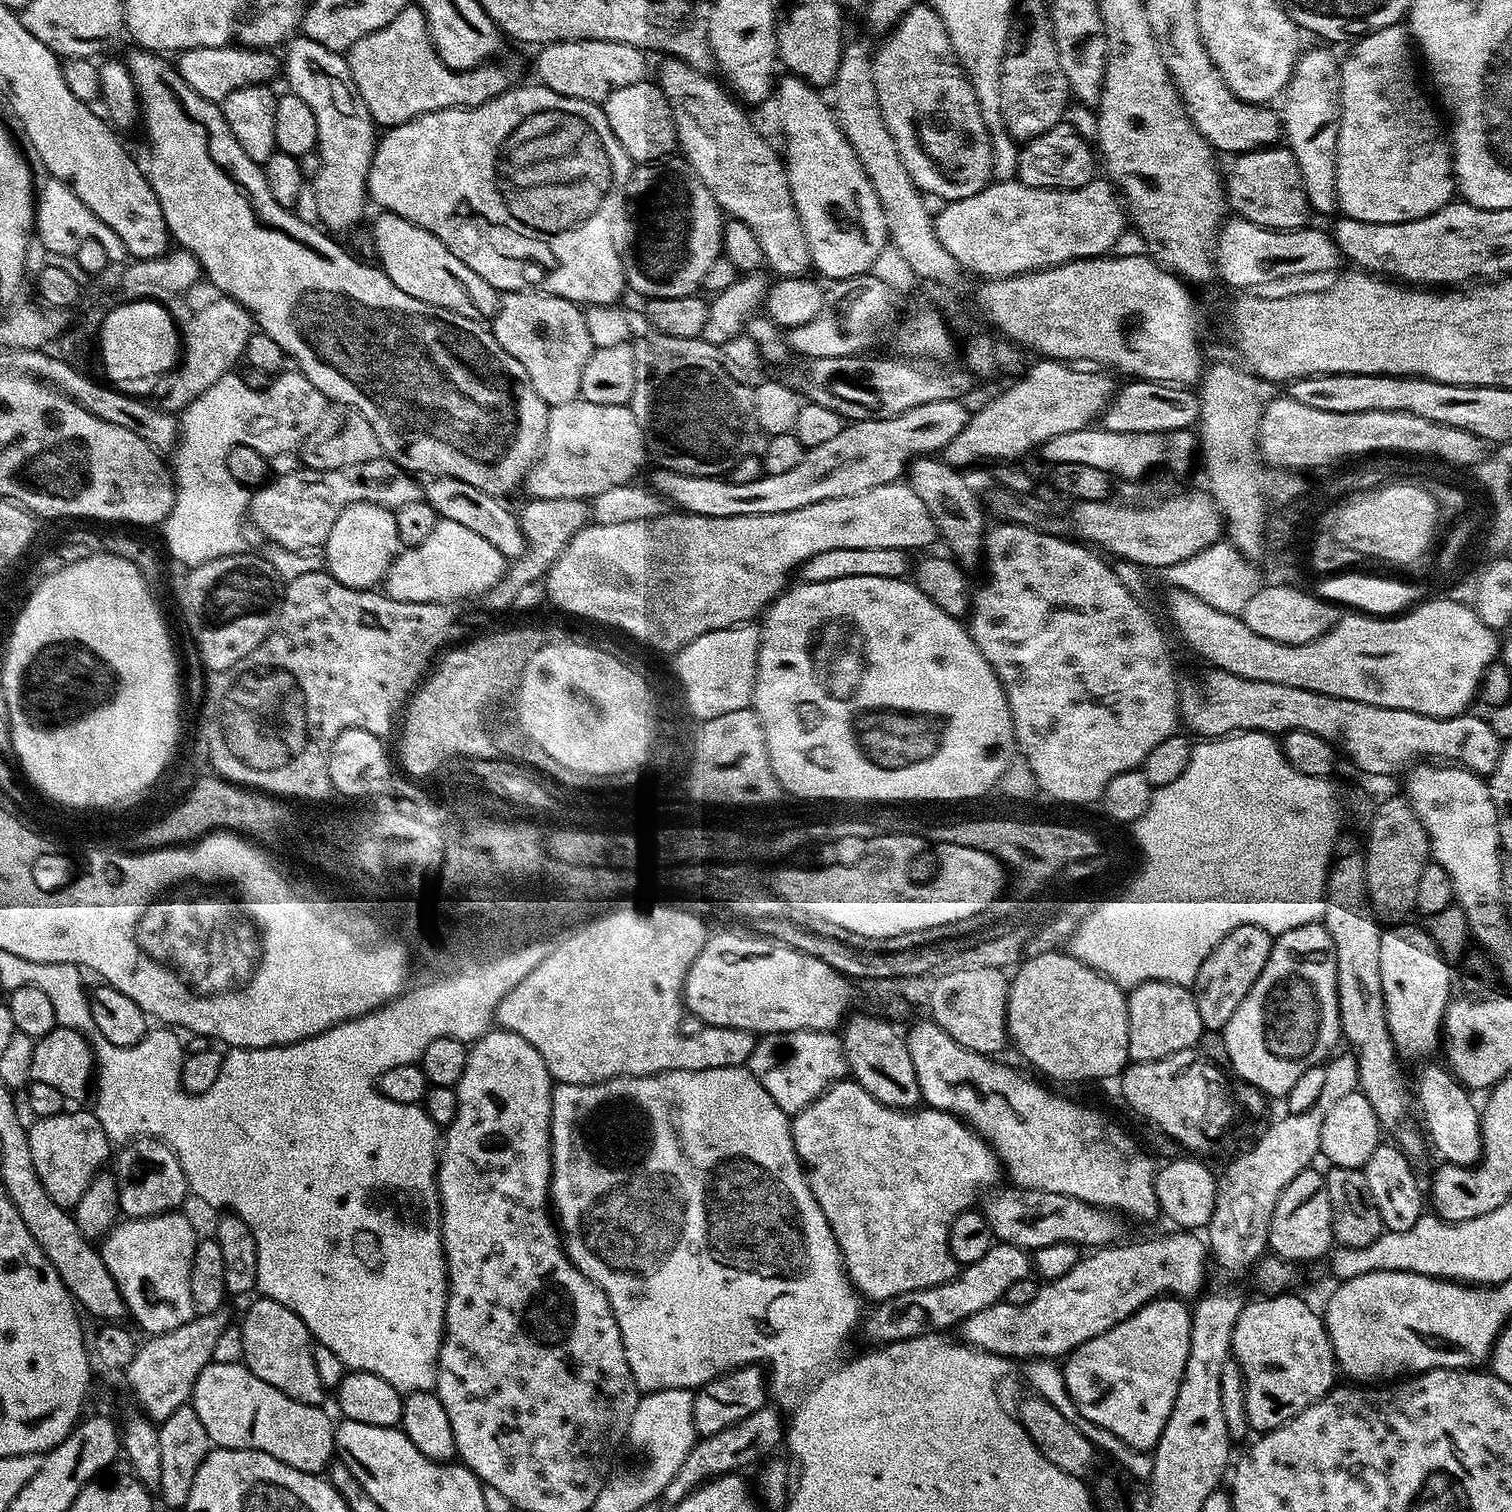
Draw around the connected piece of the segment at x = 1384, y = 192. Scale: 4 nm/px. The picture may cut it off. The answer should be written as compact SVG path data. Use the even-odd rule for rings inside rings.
M1403 23L1391 24L1368 36L1359 37L1351 45L1348 57L1340 60L1340 129L1338 130L1338 146L1336 147L1336 173L1338 174L1339 211L1343 215L1362 222L1410 222L1418 218L1426 218L1438 209L1453 203L1457 195L1456 177L1454 175L1454 157L1452 146L1447 139L1440 137L1440 128L1436 125L1436 116L1424 97L1424 92L1416 88L1416 64L1412 61L1414 44L1410 33Z

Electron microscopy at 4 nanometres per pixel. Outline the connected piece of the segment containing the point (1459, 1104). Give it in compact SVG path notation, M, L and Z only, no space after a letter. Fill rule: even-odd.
M1427 1064L1423 1065L1425 1068L1416 1076L1416 1088L1414 1084L1414 1100L1420 1103L1420 1112L1424 1115L1423 1131L1431 1147L1432 1144L1436 1147L1441 1161L1471 1168L1473 1164L1480 1163L1480 1154L1484 1150L1480 1133L1481 1109L1472 1101L1473 1093L1447 1067Z

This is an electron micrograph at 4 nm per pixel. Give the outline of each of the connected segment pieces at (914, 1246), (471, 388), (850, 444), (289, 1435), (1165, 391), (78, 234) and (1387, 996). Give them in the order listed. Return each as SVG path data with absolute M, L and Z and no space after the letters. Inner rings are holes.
M851 1078L839 1080L837 1084L826 1089L813 1104L806 1106L801 1112L795 1113L791 1117L791 1122L796 1157L800 1159L804 1174L808 1178L810 1190L818 1202L822 1214L826 1214L830 1230L838 1242L840 1254L844 1257L844 1271L847 1272L852 1287L860 1293L865 1301L879 1302L886 1298L894 1298L898 1294L906 1294L910 1290L938 1286L956 1276L958 1265L950 1254L948 1245L950 1222L954 1222L954 1218L958 1218L958 1214L969 1211L975 1205L972 1203L975 1202L976 1195L978 1195L978 1200L981 1193L991 1189L997 1183L995 1180L1002 1176L1002 1165L996 1159L996 1153L978 1133L972 1131L963 1120L937 1108L921 1106L915 1110L901 1110L886 1106L882 1102L878 1102L878 1098L874 1098L861 1084L857 1084Z
M132 50L129 56L126 56L128 70L134 80L136 94L140 98L140 111L142 113L142 128L148 131L148 144L152 147L152 157L146 163L146 175L152 184L154 194L158 198L158 202L162 206L162 218L168 227L168 235L173 241L176 240L183 251L194 254L194 258L200 263L201 273L209 280L214 287L217 288L217 293L223 294L227 299L237 300L241 306L249 314L251 314L255 327L261 332L270 334L270 338L274 338L274 342L278 342L278 346L282 346L285 357L289 361L292 360L295 367L306 378L310 378L310 382L314 382L314 386L318 386L318 390L323 394L325 401L345 404L354 410L358 410L362 414L362 418L366 418L366 422L370 422L370 427L374 429L374 434L378 434L378 442L380 443L380 451L387 459L393 460L399 468L404 469L409 474L417 474L416 472L425 472L425 477L431 478L434 476L449 476L456 478L462 482L470 482L470 486L478 486L478 490L486 490L491 496L507 497L507 492L512 492L515 488L519 489L524 483L524 477L528 475L528 471L532 465L536 463L536 457L540 455L544 447L544 435L546 434L546 422L548 421L549 404L542 398L538 398L538 390L534 390L534 386L530 386L530 378L526 374L526 370L522 366L522 362L518 362L518 358L510 358L510 354L506 354L506 350L502 350L502 346L496 339L492 337L491 331L481 321L471 320L462 314L454 314L454 310L446 310L442 306L430 306L426 302L418 302L418 298L410 298L410 294L405 294L404 291L398 290L398 286L394 286L394 282L390 282L390 278L384 273L384 269L377 266L375 263L363 264L360 260L355 260L342 245L339 244L339 239L333 238L323 227L317 226L315 223L307 224L300 216L295 216L295 211L283 208L278 202L274 202L274 194L270 194L270 186L266 186L266 178L264 177L264 169L261 165L255 164L250 158L246 158L246 150L242 150L242 146L238 146L238 142L234 138L234 134L230 130L230 126L226 126L226 118L224 117L221 105L215 100L207 100L202 98L202 94L198 94L198 90L194 90L182 78L179 67L175 63L172 64L171 59L165 58L163 55L154 52L145 52L143 50Z
M960 399L926 402L926 406L914 406L914 410L906 410L906 414L898 414L894 418L845 423L842 434L836 435L823 446L807 449L802 462L798 462L794 470L786 470L782 474L765 474L754 482L734 482L724 476L691 476L656 466L653 467L650 487L673 509L691 512L693 516L738 518L754 514L782 514L786 510L798 510L802 506L822 502L826 498L846 498L854 494L862 494L862 490L874 490L874 486L897 483L905 475L908 465L915 457L943 453L948 444L954 442L954 438L958 438L962 430L966 430L968 418L969 412Z
M243 1363L208 1364L198 1374L190 1407L206 1426L209 1441L216 1448L255 1450L294 1466L294 1470L323 1473L333 1463L336 1450L336 1429L323 1411L315 1404L292 1400L282 1390L262 1382Z
M1133 379L1119 389L1104 411L1102 426L1118 434L1150 434L1192 428L1200 418L1200 398L1191 387Z
M51 178L45 181L41 188L39 185L34 196L34 236L35 239L40 239L40 244L46 251L57 252L60 255L57 257L60 258L72 258L82 242L93 240L103 246L110 262L128 256L122 238L118 238L118 234L114 234L114 230L110 230L110 226L106 226L106 222L102 222L102 218L98 218L98 214L94 214L94 210L90 210L90 206L86 206L82 198L78 198L78 194L74 194L69 184Z
M1400 922L1395 926L1388 926L1381 931L1380 934L1380 965L1382 966L1382 998L1384 999L1384 1009L1386 1010L1386 1022L1388 1023L1388 1029L1390 1030L1390 1034L1392 1035L1392 1041L1394 1042L1394 1046L1396 1047L1397 1053L1405 1061L1408 1060L1420 1060L1423 1061L1425 1058L1423 1056L1428 1056L1432 1051L1437 1051L1438 1045L1442 1040L1442 1025L1444 1022L1444 1012L1448 1009L1448 1001L1450 997L1453 995L1452 992L1452 972L1448 969L1449 961L1445 959L1445 957L1441 956L1436 944L1433 942L1431 935L1427 931L1424 932L1420 928L1411 928L1408 925L1408 922Z

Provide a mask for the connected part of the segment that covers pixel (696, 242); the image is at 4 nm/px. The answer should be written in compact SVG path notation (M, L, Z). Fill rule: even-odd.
M665 158L635 165L624 187L622 201L622 228L624 240L619 241L620 261L627 287L643 298L682 298L701 291L706 270L722 254L722 234L725 217L722 209L710 194L708 187L692 173L683 158Z

